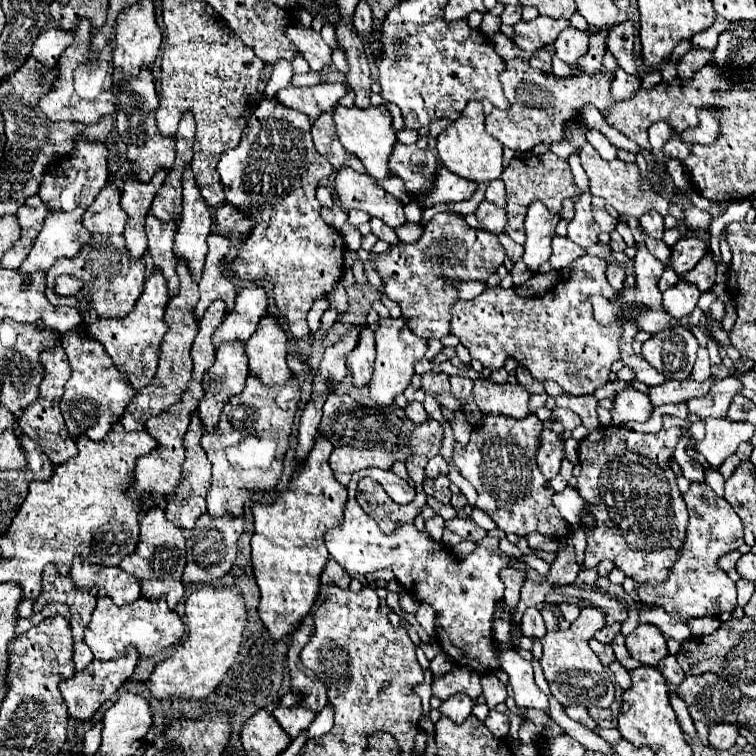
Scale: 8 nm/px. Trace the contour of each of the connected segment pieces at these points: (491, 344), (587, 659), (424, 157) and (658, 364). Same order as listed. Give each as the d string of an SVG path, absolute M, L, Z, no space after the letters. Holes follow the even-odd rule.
M582 255L572 263L570 277L566 281L558 281L542 297L540 295L522 297L516 293L514 287L510 287L510 289L504 289L500 285L486 287L482 295L474 297L470 301L458 299L456 305L452 305L450 333L454 337L458 337L458 341L468 349L472 359L480 361L482 367L486 367L490 371L504 367L506 359L516 359L522 367L526 367L532 373L534 379L538 379L538 381L552 379L564 389L564 393L570 393L570 395L594 393L594 389L608 383L610 367L614 361L620 359L622 327L598 325L598 321L592 315L592 305L590 305L592 295L602 295L610 301L616 301L620 297L620 291L612 289L606 279L606 267L608 267L606 259Z
M584 607L580 617L566 631L550 631L542 639L544 655L540 665L544 669L544 677L550 685L552 695L562 705L584 705L584 707L610 707L614 701L614 679L610 673L604 673L604 667L596 653L588 647L588 641L594 637L598 629L604 627L606 613L598 607Z
M428 137L428 149L418 149L416 145L396 143L390 169L396 177L400 177L406 189L416 195L424 193L424 189L432 189L432 181L436 181L436 169L440 167L436 153L436 137ZM430 149L430 151L428 151Z
M678 327L652 335L652 339L642 345L642 355L666 379L684 381L692 373L696 349L696 337L688 329Z

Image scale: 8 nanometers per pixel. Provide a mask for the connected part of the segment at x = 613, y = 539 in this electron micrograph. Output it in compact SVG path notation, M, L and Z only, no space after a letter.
M610 425L598 427L580 441L578 459L582 471L576 481L576 489L588 503L584 513L590 513L590 517L596 521L592 529L586 529L588 547L584 567L596 567L600 561L610 559L614 567L624 571L626 577L634 579L636 583L658 585L668 579L668 571L676 563L688 527L688 511L676 485L676 475L668 465L668 459L674 455L682 435L684 433L680 427L662 429L658 433L638 433L626 427Z

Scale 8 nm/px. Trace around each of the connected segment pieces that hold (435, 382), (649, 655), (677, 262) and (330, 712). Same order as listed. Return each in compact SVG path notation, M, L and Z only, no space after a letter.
M428 371L422 375L422 389L426 393L442 393L442 391L450 391L450 383L448 383L448 375L446 373L436 373L436 371Z
M638 625L626 637L626 649L642 665L650 667L658 667L658 663L668 655L666 639L656 625Z
M688 237L688 239L680 239L674 247L672 247L672 263L670 267L678 273L684 275L688 269L692 269L706 253L708 253L708 245L706 241L698 239L698 237Z
M326 703L326 707L322 707L322 711L314 719L314 723L308 727L308 737L326 735L332 729L332 725L334 725L334 709L330 703Z

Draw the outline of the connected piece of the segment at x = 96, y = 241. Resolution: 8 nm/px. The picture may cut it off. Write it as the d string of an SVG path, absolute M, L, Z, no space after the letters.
M92 233L88 245L84 245L84 249L80 249L80 253L72 259L60 257L60 261L56 261L56 265L52 265L52 269L48 271L48 277L56 277L62 273L80 277L88 285L90 295L96 299L96 307L102 307L102 317L128 315L132 311L132 305L140 297L146 281L144 261L132 261L132 257L128 257L122 235Z

